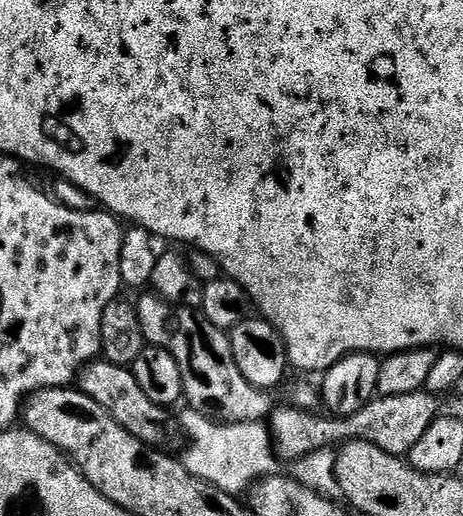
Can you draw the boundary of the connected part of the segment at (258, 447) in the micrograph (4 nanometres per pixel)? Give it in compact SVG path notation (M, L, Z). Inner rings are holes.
M186 409L180 415L180 422L188 440L184 447L186 466L200 469L202 479L213 487L231 493L245 492L250 484L277 472L274 470L280 463L271 442L271 434L262 423L219 423L193 409Z

